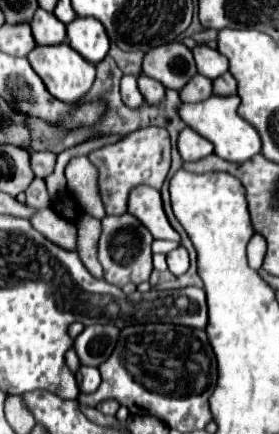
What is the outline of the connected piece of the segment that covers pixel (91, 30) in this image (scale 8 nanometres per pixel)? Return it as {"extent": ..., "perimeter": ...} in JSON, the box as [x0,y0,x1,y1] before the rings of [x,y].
{"extent":[67,17,109,63],"perimeter":[[[77,17],[67,25],[67,43],[87,61],[99,63],[109,51],[109,37],[95,17]]]}

